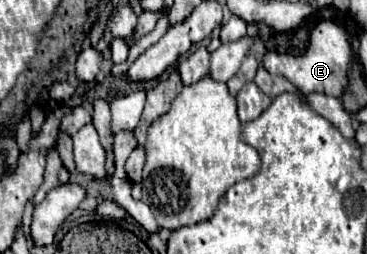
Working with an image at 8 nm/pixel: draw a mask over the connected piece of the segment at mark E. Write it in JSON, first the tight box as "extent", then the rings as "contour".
{"extent":[263,21,351,97],"contour":[[[321,21],[311,31],[311,45],[307,47],[307,53],[293,57],[293,55],[279,55],[279,53],[267,53],[263,59],[263,67],[271,75],[283,75],[287,77],[301,95],[309,93],[325,93],[331,97],[341,97],[343,89],[347,87],[347,71],[351,61],[351,45],[347,41],[347,31],[333,21]]]}

